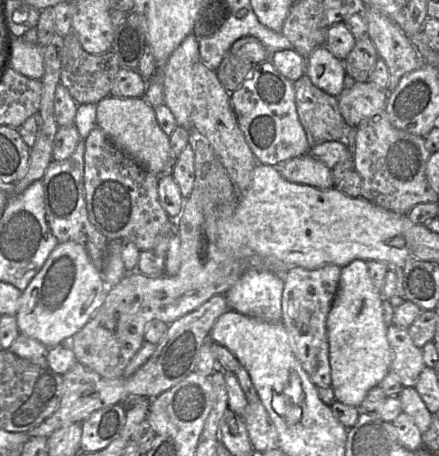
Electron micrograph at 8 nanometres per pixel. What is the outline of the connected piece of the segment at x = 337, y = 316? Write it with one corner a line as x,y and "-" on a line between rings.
356,259
341,267
338,290
326,319
326,329
329,343
329,361
331,367
331,387
335,399
345,405
360,407
367,393
379,386
390,368
392,353
387,340
388,326
384,321
384,297
377,289
368,272
367,263

